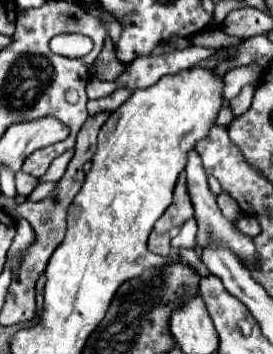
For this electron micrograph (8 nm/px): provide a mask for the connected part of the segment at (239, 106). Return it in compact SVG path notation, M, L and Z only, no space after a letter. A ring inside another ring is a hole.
M246 86L236 98L232 98L232 102L228 102L228 106L230 106L234 116L240 116L240 114L244 114L250 108L252 94L254 94L254 86Z

